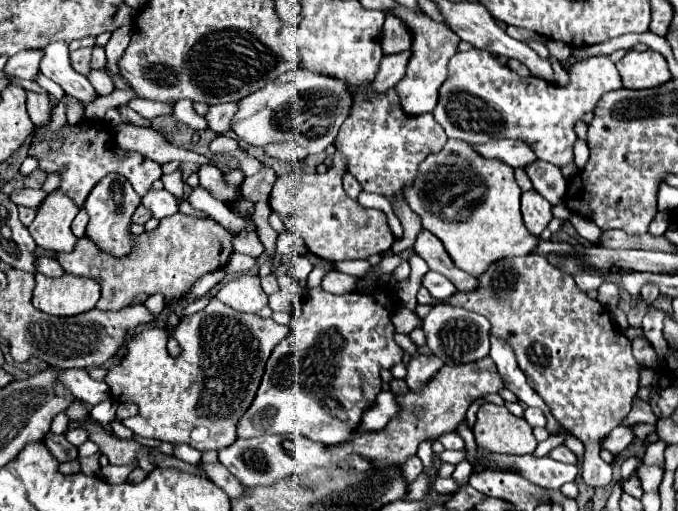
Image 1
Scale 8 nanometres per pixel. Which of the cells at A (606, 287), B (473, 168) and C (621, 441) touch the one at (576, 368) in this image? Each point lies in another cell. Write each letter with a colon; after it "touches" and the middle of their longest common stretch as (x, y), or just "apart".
A: touches (603, 305)
B: touches (500, 260)
C: touches (608, 434)

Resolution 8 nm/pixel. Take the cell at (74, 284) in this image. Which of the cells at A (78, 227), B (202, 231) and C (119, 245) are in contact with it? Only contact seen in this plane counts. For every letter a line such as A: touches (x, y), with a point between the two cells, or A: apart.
A: apart
B: touches (91, 278)
C: apart

